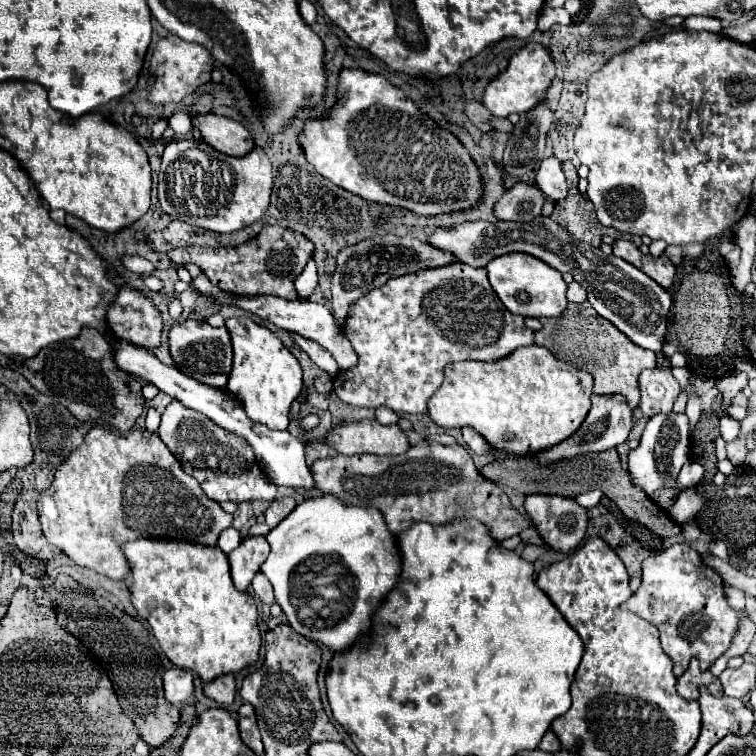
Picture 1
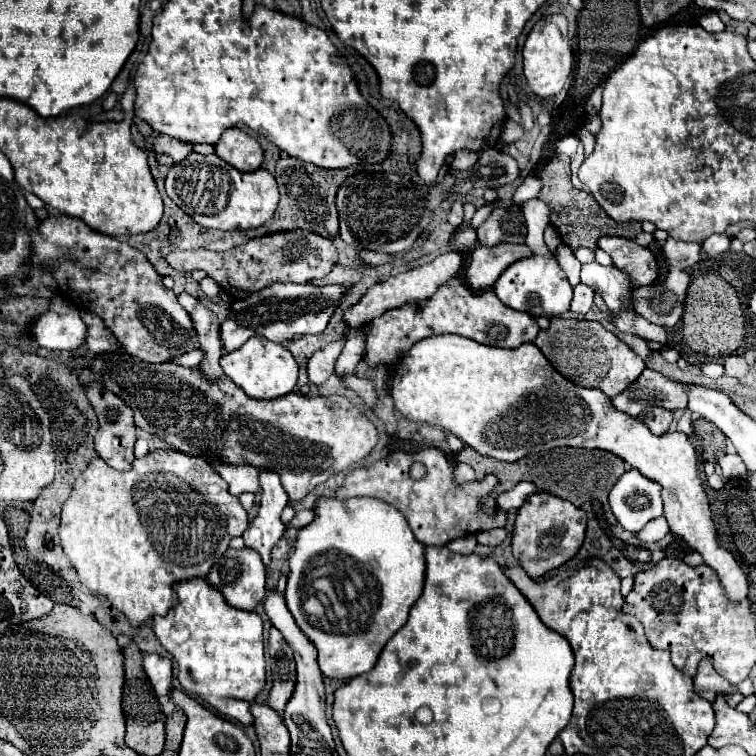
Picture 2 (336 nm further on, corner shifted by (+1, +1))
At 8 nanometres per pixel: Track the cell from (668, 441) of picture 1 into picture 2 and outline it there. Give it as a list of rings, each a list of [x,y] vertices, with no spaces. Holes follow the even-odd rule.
[[[629,469],[621,475],[609,493],[609,505],[619,525],[627,531],[641,531],[651,519],[663,513],[661,485]]]

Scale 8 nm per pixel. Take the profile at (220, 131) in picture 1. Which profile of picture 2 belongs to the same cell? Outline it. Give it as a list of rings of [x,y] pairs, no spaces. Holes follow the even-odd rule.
[[[237,127],[223,131],[221,139],[215,143],[215,153],[239,171],[255,171],[263,163],[263,149],[257,139]]]

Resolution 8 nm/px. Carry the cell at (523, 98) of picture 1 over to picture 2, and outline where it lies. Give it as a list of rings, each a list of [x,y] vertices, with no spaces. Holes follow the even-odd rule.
[[[551,15],[535,23],[523,45],[523,75],[531,91],[541,99],[551,99],[563,89],[565,79],[573,69],[573,51],[567,39],[567,19],[563,15]]]

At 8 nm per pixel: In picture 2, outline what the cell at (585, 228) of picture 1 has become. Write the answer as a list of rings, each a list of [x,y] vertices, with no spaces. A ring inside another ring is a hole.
[[[559,155],[553,161],[549,161],[541,171],[541,179],[543,179],[543,189],[539,193],[539,199],[549,205],[551,225],[555,225],[555,229],[563,237],[563,243],[569,245],[573,251],[579,247],[589,247],[595,251],[597,241],[603,235],[623,235],[623,237],[635,239],[635,235],[639,235],[643,231],[641,225],[623,225],[621,227],[621,225],[617,225],[617,221],[609,221],[609,217],[605,217],[605,213],[601,213],[601,207],[597,205],[597,201],[593,201],[591,193],[575,189],[571,185],[569,157]]]

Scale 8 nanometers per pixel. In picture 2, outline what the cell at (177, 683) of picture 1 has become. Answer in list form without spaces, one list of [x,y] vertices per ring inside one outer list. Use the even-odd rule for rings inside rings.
[[[157,653],[143,657],[143,669],[159,697],[169,697],[171,693],[171,681],[173,681],[173,665],[167,657],[161,657]]]

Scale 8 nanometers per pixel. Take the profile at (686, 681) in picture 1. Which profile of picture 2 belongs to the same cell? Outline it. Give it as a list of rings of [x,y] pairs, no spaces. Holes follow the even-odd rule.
[[[701,661],[699,667],[697,667],[697,675],[693,677],[693,683],[695,683],[695,691],[707,699],[707,701],[715,701],[717,693],[721,693],[723,697],[727,697],[727,703],[731,707],[735,707],[743,695],[737,691],[735,685],[731,685],[729,681],[725,681],[715,669],[713,665],[709,665],[709,661]]]

